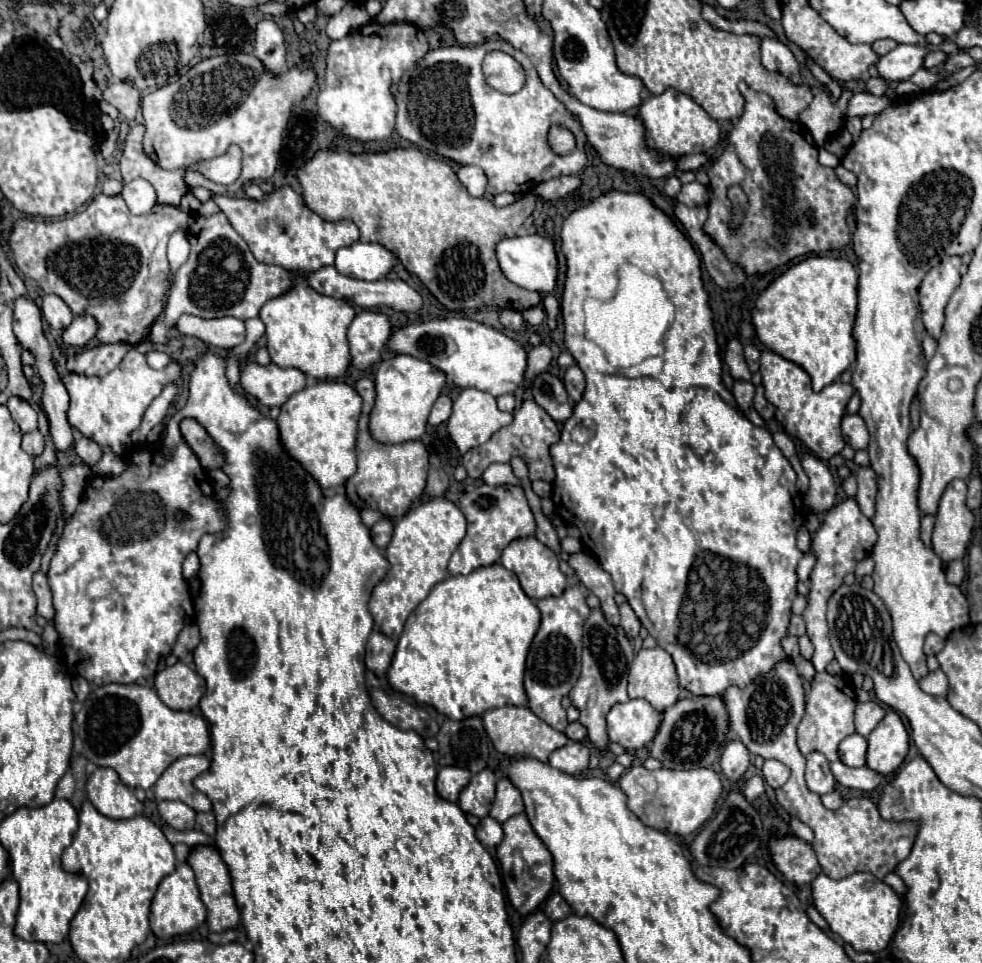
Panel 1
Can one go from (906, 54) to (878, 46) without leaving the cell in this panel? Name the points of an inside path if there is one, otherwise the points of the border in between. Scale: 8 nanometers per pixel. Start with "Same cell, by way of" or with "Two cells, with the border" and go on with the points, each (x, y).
Two cells, with the border (879, 58), (886, 55), (886, 53), (890, 53), (890, 51), (893, 51), (899, 44)

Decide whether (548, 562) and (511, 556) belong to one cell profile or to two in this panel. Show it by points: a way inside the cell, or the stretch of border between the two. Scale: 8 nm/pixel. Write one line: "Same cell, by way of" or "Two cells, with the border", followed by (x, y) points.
Same cell, by way of (520, 545)

